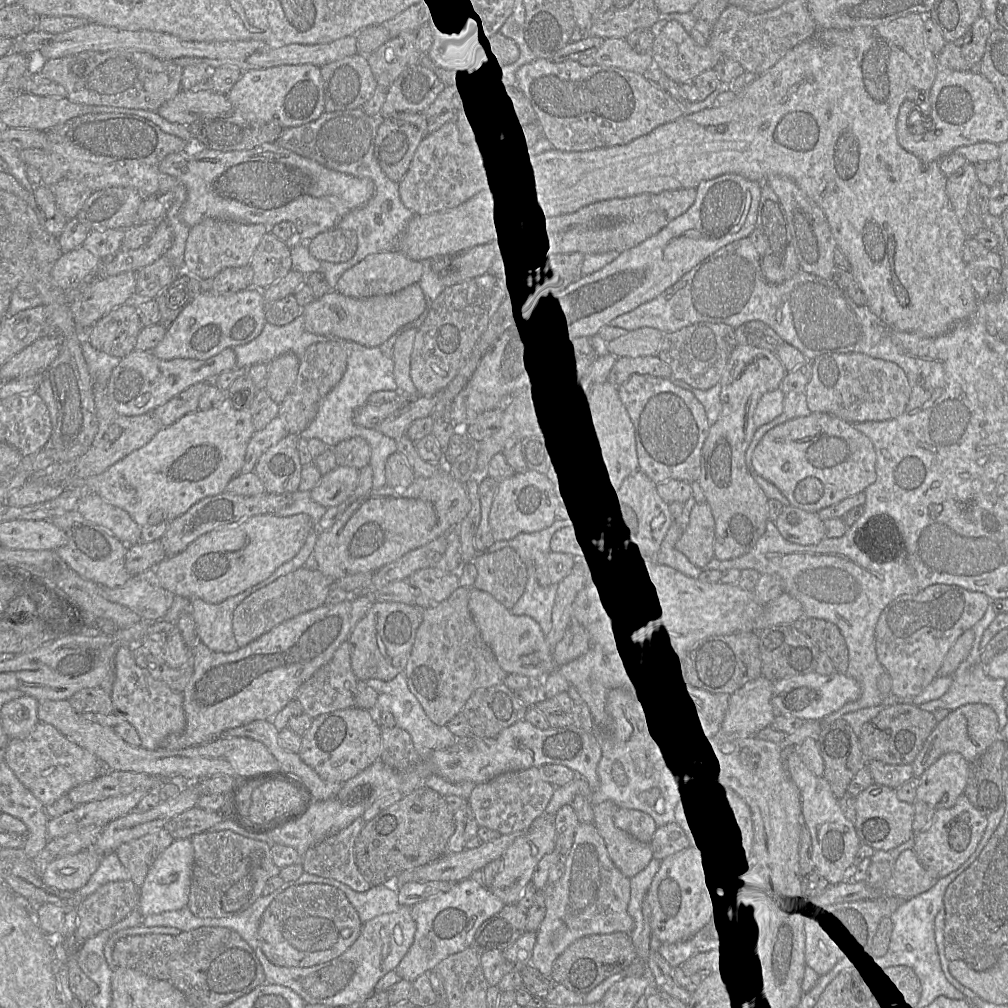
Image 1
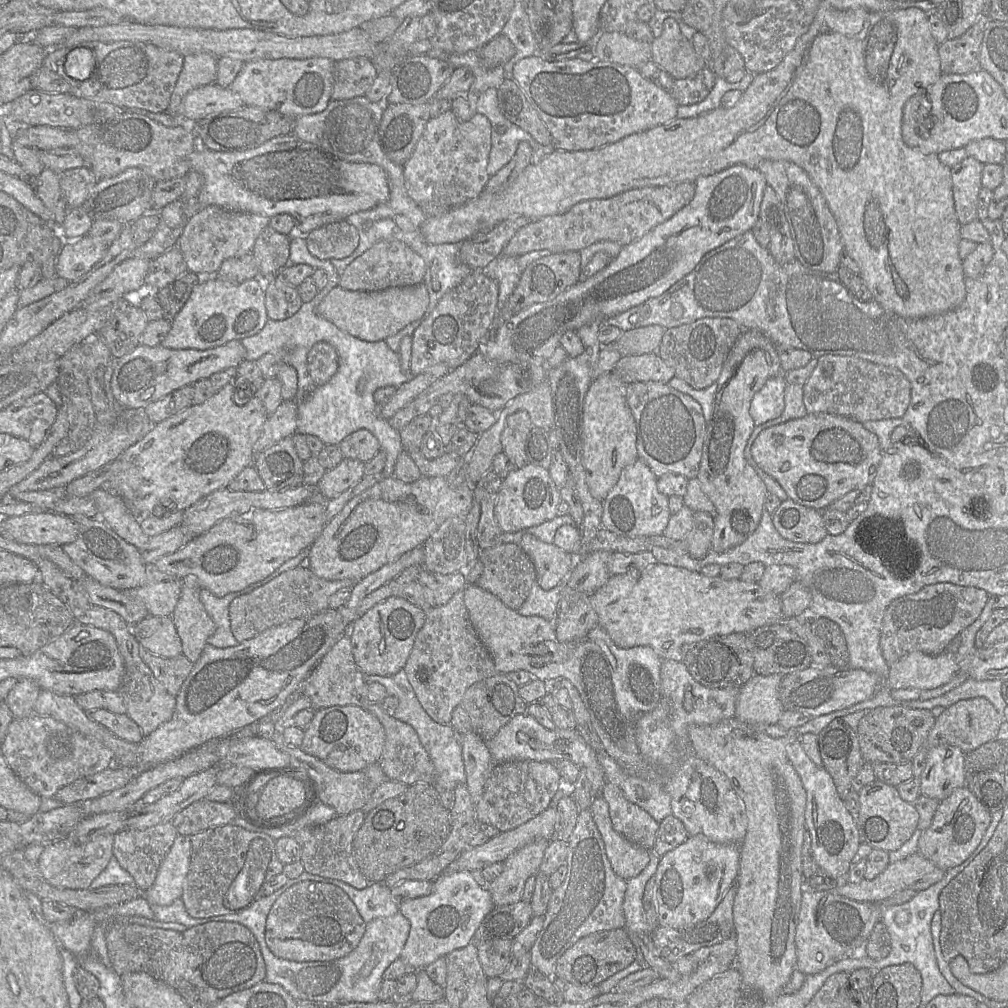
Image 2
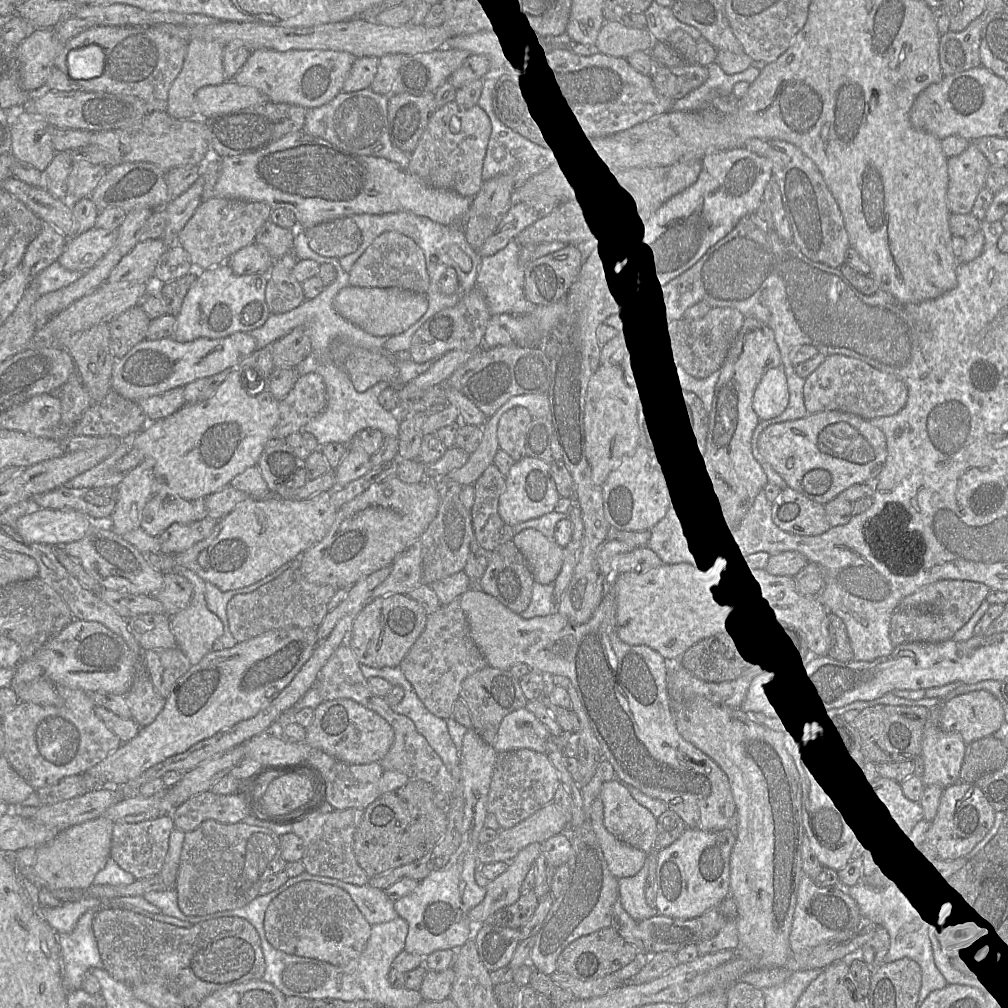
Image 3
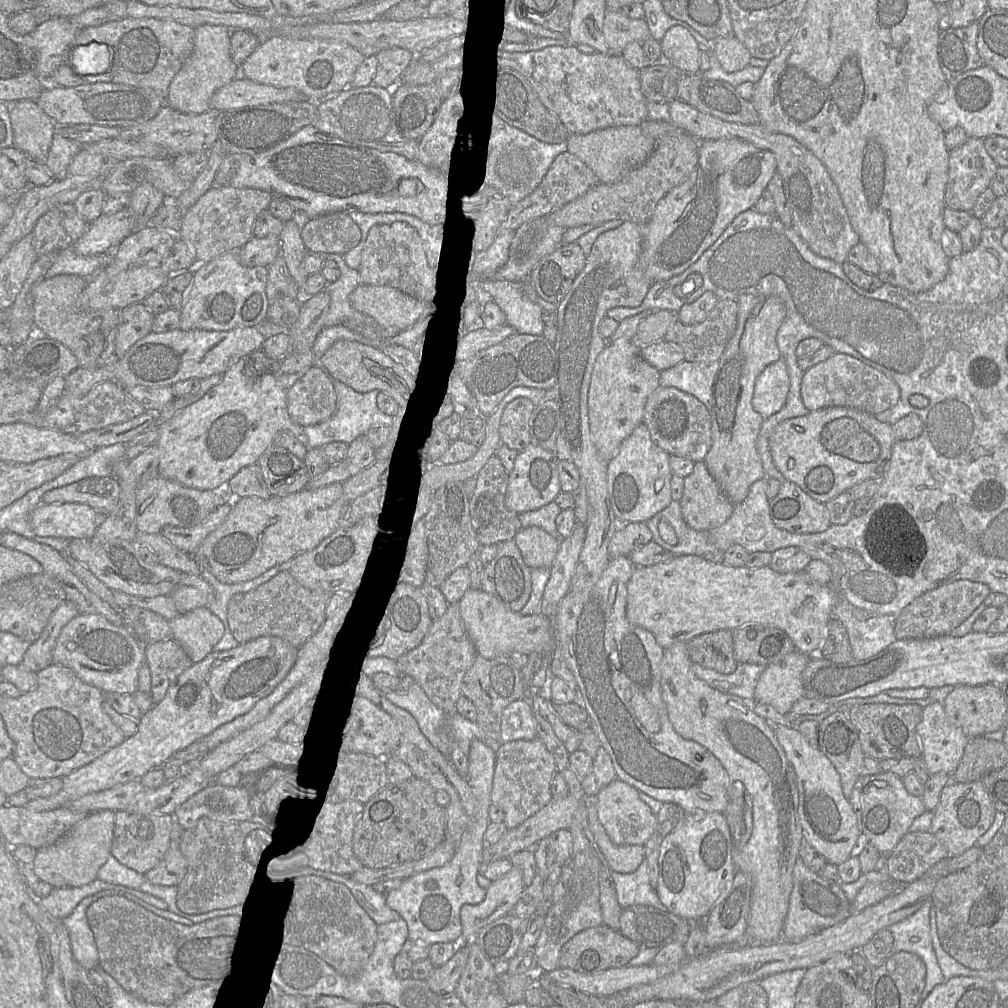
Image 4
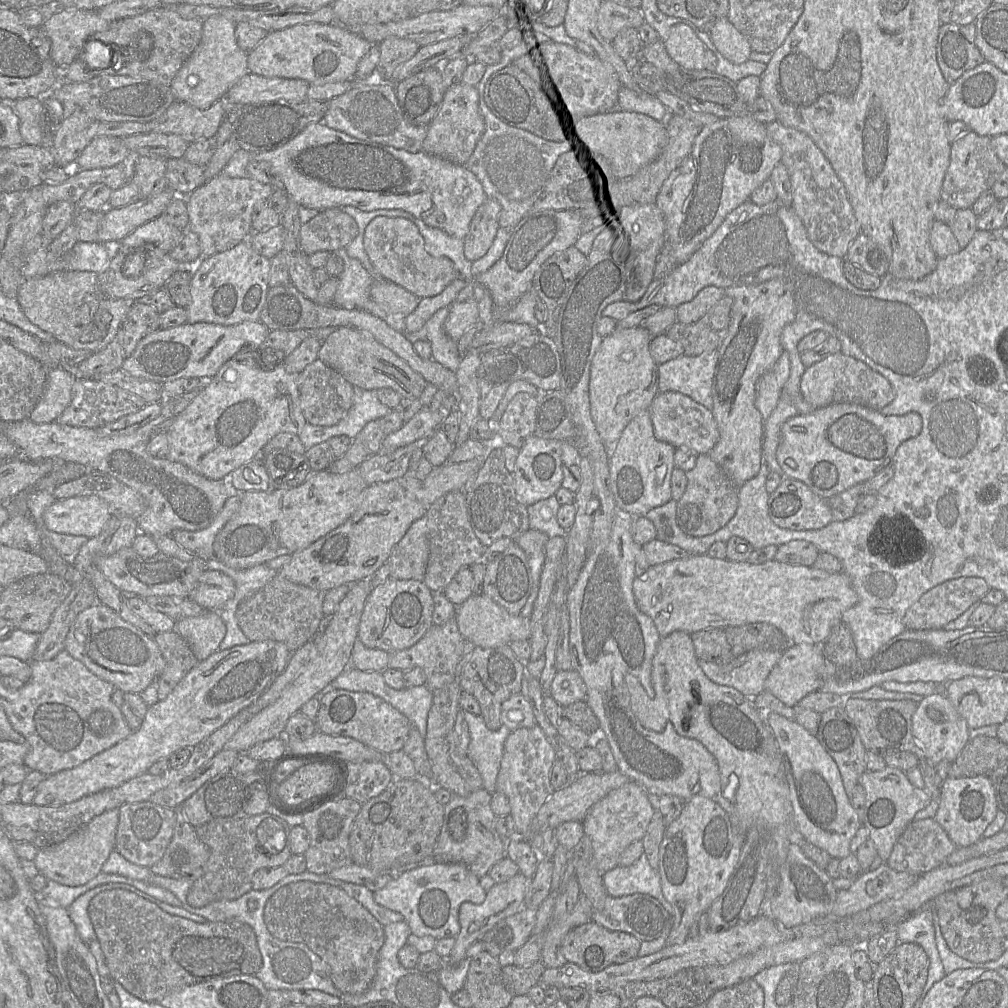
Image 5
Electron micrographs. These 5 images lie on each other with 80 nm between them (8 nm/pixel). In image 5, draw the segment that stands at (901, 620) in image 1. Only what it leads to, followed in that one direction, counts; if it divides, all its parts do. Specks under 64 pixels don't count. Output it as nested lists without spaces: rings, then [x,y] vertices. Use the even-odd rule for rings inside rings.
[[[960,577],[945,581],[924,593],[907,611],[903,618],[907,630],[944,629],[944,626],[961,616],[971,605],[978,602],[990,590],[986,581],[979,577]]]

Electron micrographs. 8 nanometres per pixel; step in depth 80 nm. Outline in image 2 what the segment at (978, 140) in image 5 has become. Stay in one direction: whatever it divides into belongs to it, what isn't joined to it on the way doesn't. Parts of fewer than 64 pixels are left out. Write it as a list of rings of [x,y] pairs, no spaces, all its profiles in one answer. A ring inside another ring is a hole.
[[[967,156],[951,169],[955,211],[961,225],[978,219],[978,195],[982,186],[983,165],[976,158]]]

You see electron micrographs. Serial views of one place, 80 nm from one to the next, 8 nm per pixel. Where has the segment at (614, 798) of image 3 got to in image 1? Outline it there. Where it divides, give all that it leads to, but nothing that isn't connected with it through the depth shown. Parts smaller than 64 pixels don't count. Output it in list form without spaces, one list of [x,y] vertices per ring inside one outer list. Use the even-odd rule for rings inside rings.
[[[618,807],[614,814],[616,827],[643,843],[649,843],[658,829],[654,819],[645,812]]]

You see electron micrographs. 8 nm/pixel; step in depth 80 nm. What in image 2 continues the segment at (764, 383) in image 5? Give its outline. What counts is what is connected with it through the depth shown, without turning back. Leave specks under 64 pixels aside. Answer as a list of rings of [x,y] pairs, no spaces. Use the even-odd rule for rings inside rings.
[[[781,372],[768,379],[763,387],[753,396],[750,415],[755,426],[779,417],[785,408],[786,381]]]

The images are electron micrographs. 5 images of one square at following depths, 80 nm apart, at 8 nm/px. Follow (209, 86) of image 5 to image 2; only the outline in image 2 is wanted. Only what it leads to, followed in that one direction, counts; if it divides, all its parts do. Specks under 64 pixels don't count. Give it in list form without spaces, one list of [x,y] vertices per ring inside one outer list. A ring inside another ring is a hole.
[[[209,53],[184,56],[183,65],[173,92],[167,112],[180,118],[179,107],[183,98],[192,90],[215,83],[217,58]]]

